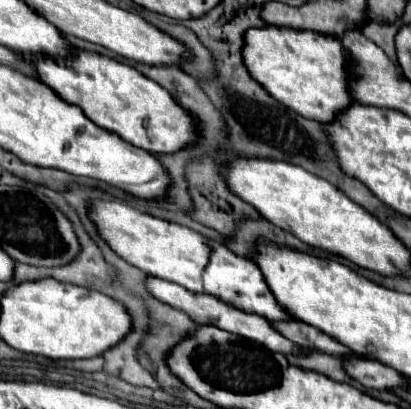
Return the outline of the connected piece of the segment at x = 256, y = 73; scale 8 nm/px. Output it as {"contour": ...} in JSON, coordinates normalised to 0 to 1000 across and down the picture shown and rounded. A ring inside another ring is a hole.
{"contour":[[[650,61],[606,71],[591,100],[591,149],[606,183],[645,208],[645,222],[669,247],[684,247],[684,257],[713,267],[723,281],[800,301],[820,271],[835,271],[854,252],[844,222],[849,178],[839,164],[839,125],[820,95],[762,76]]]}

